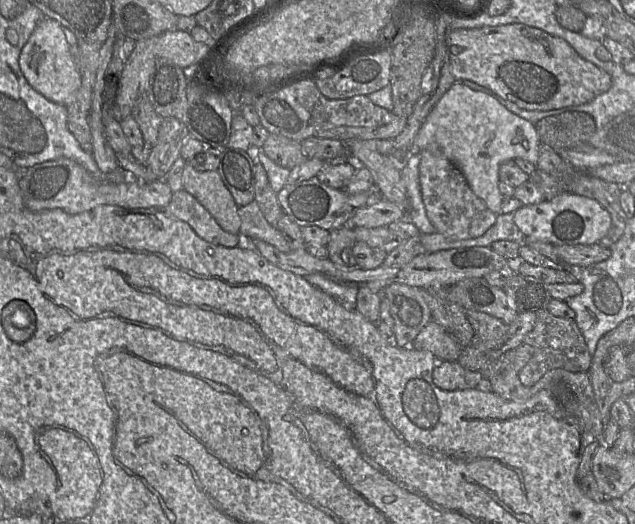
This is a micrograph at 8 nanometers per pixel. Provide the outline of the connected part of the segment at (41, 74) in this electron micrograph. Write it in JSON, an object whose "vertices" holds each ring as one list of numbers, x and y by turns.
{"vertices":[[50,18,38,23,21,50,19,64,28,83,46,99,64,106,74,101,81,86,81,75,60,23]]}

